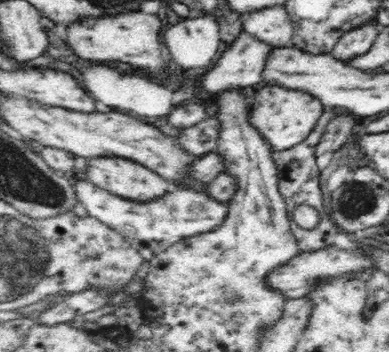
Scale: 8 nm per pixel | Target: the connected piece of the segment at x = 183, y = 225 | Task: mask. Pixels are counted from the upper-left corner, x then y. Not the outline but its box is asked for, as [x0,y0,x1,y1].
[74,180,229,262]

